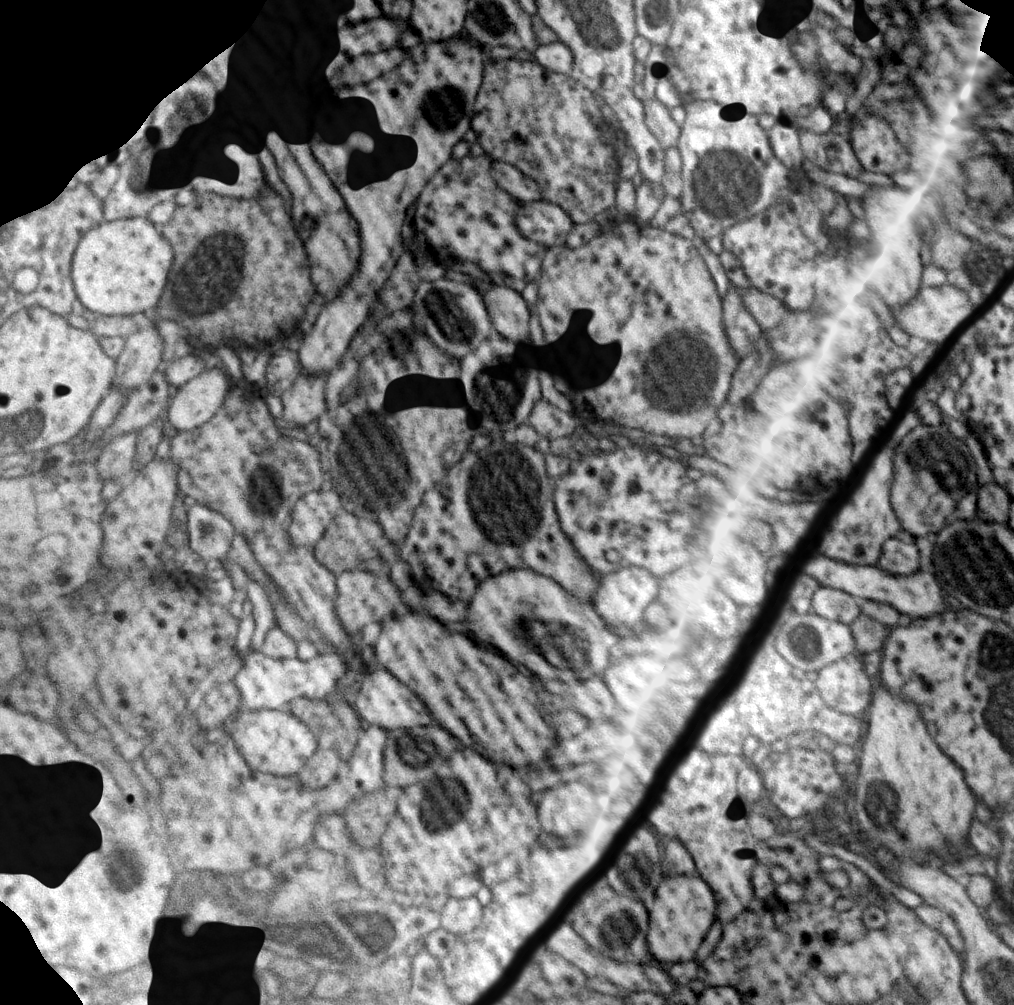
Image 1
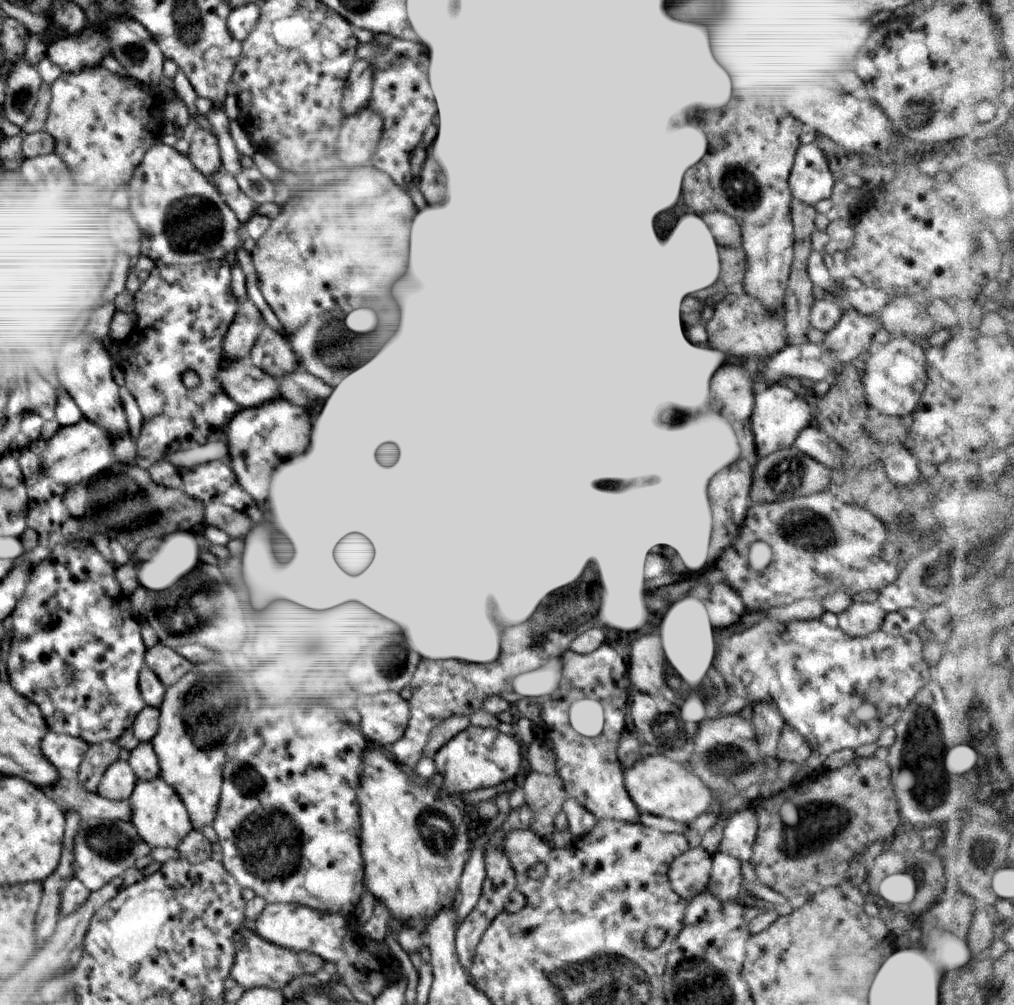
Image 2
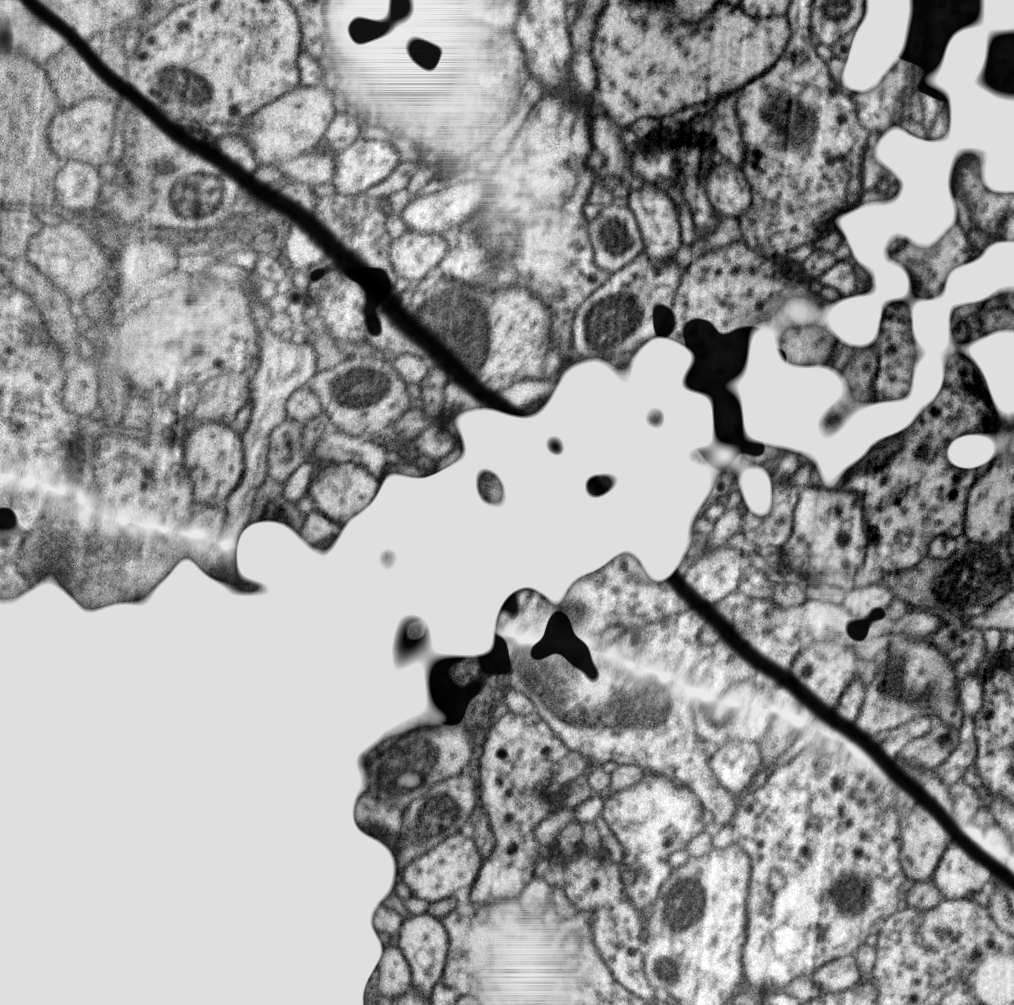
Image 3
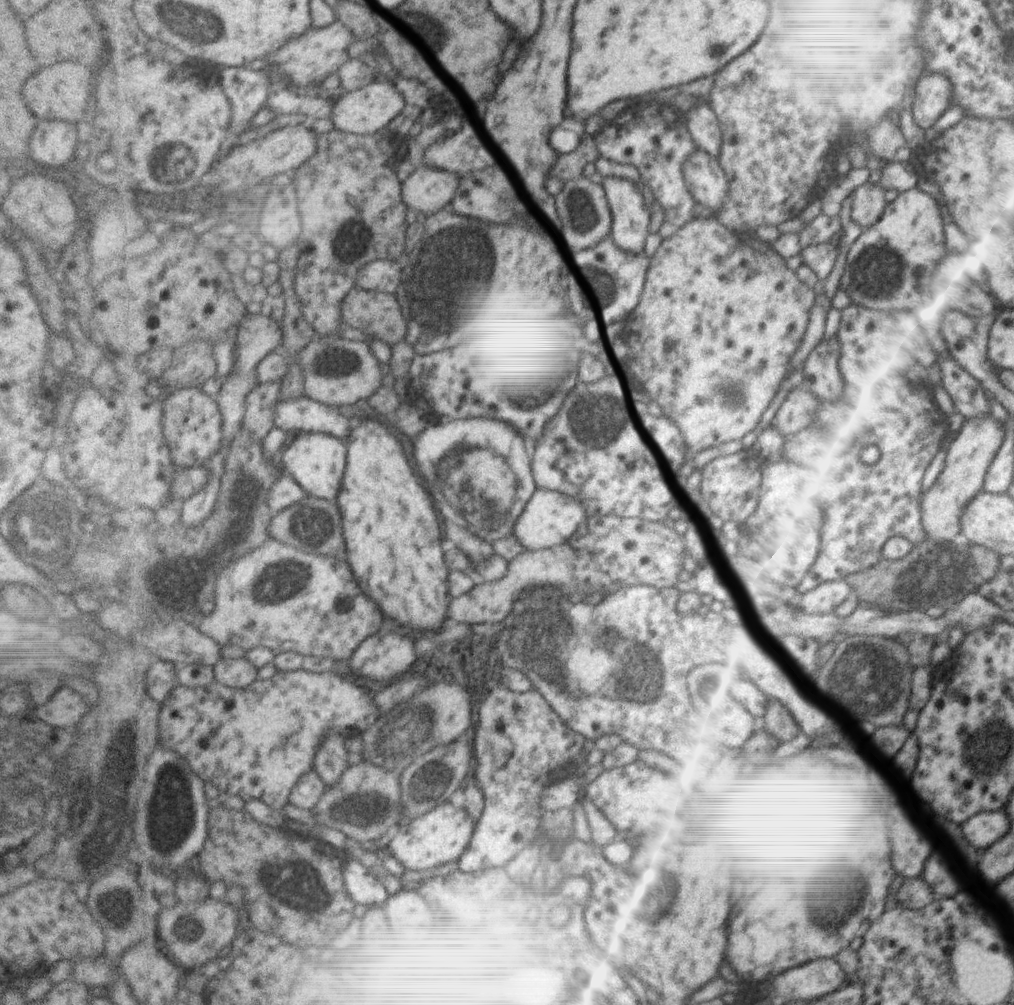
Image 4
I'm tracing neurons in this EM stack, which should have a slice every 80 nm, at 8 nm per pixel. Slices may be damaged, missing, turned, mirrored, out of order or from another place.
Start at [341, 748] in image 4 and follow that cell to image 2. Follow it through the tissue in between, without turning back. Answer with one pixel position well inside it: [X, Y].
[769, 722]

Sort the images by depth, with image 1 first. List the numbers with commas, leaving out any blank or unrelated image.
1, 2, 4, 3

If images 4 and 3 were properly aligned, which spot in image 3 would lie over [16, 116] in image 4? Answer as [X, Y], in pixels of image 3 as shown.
[38, 156]

